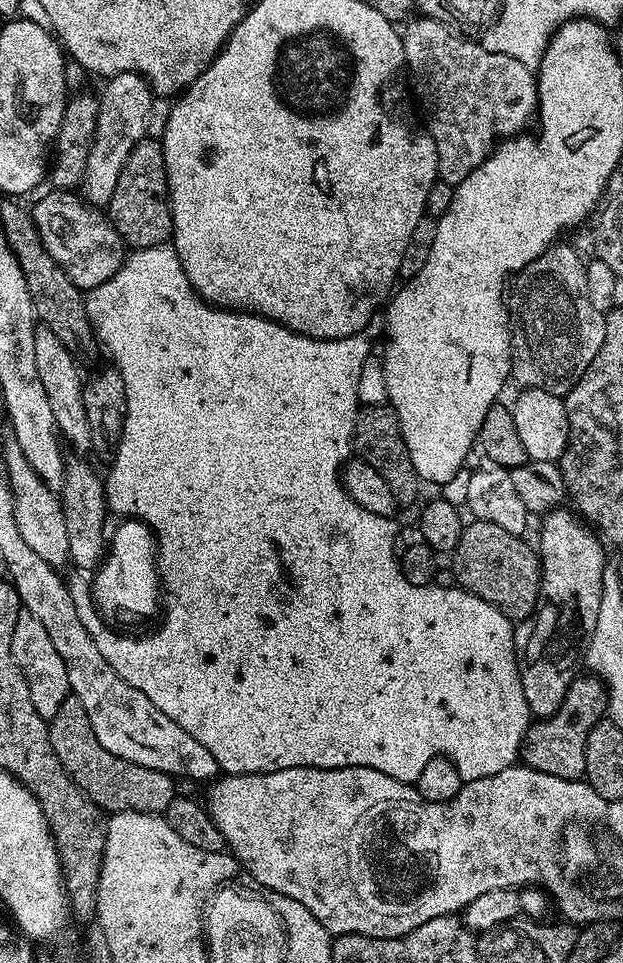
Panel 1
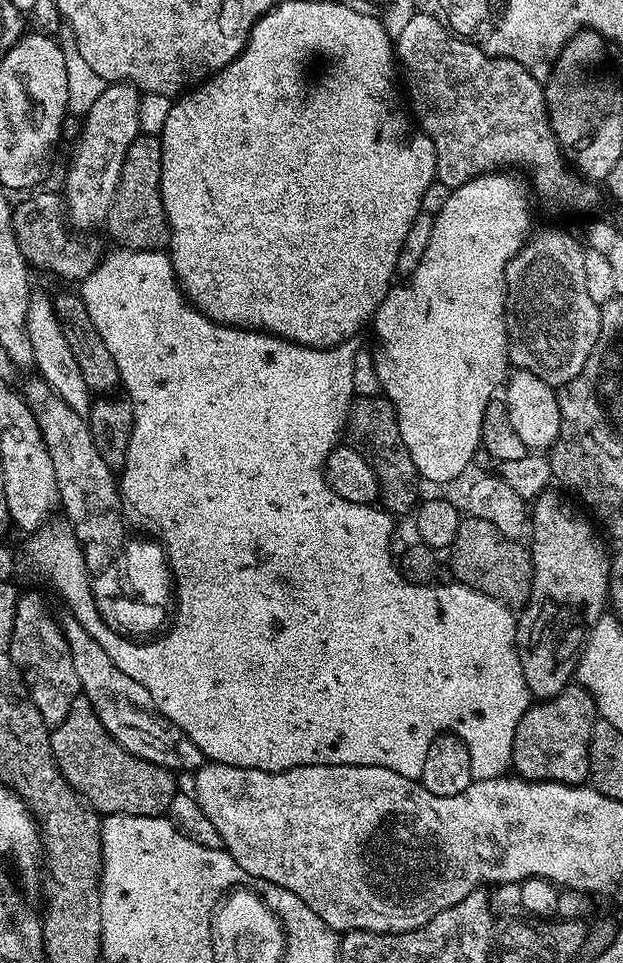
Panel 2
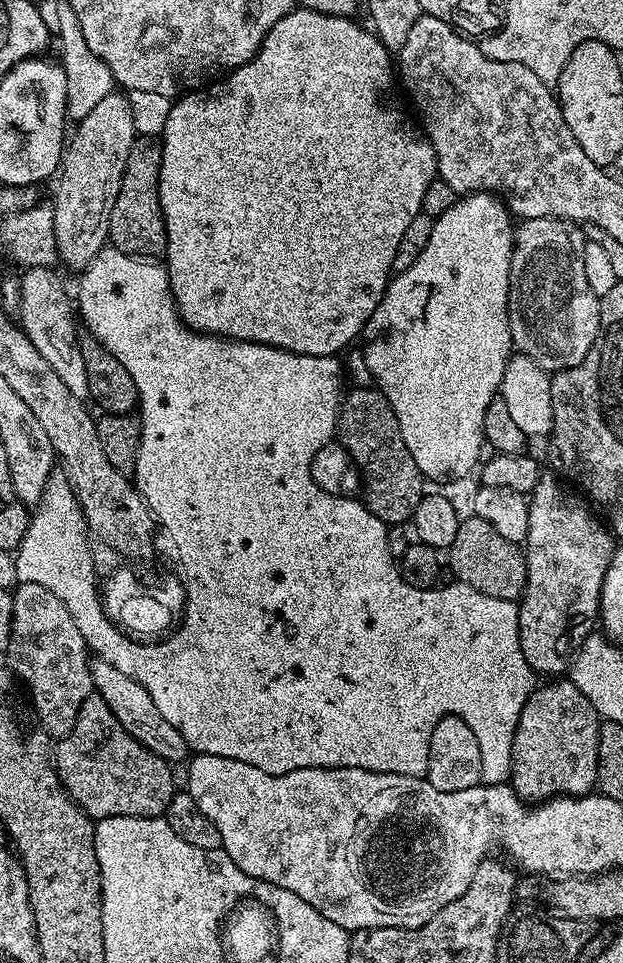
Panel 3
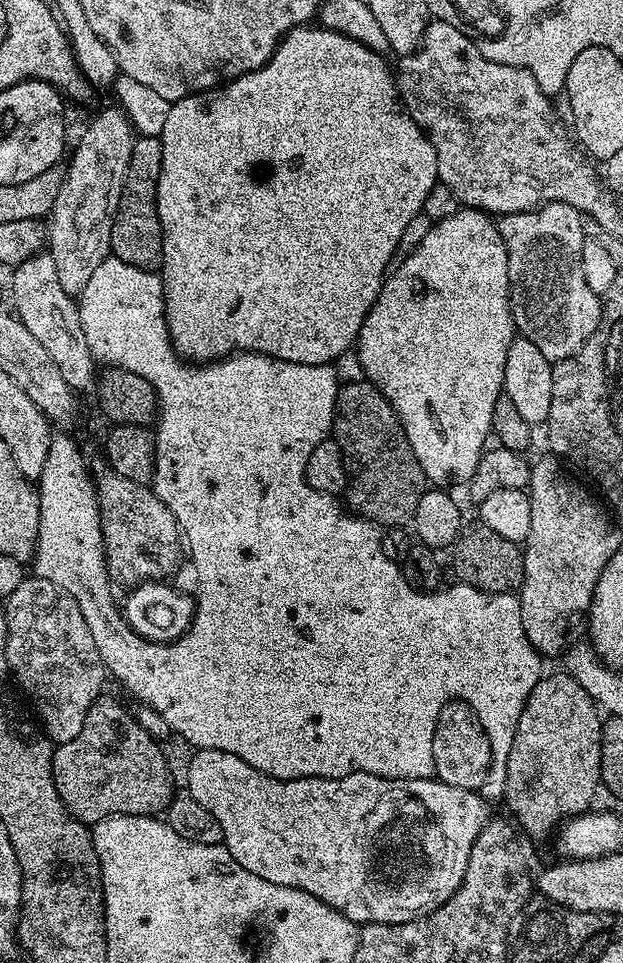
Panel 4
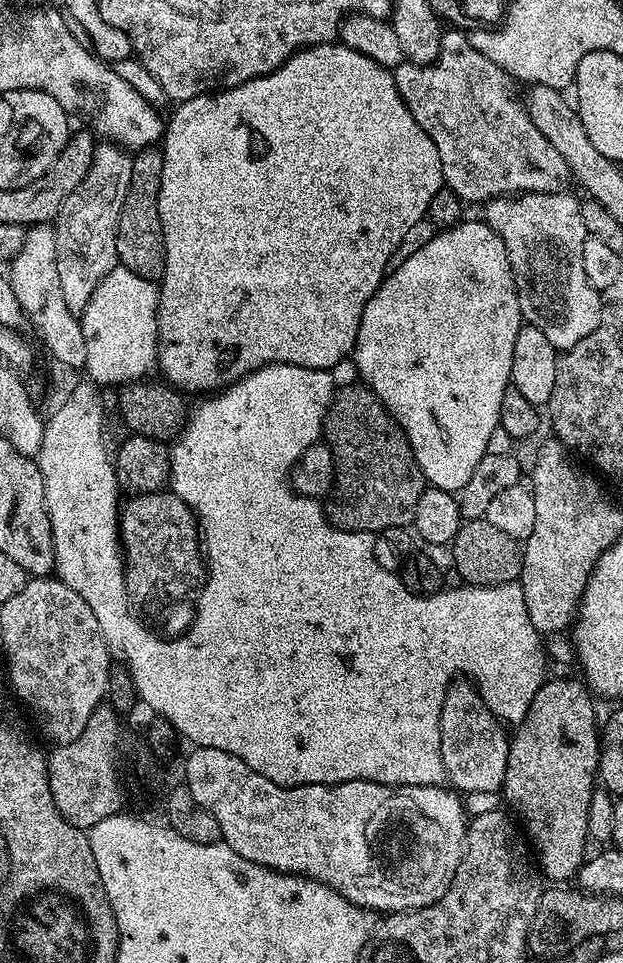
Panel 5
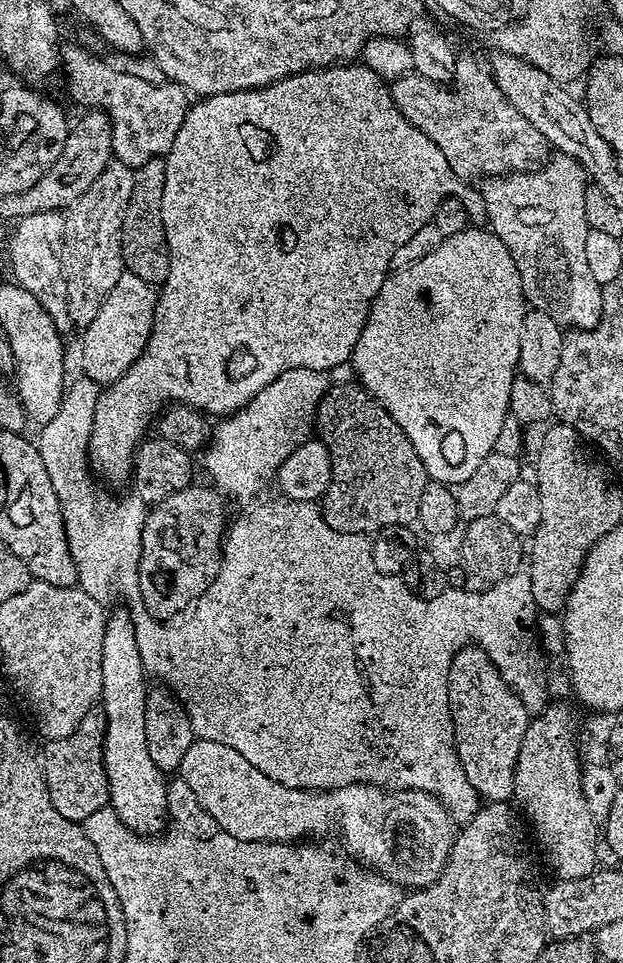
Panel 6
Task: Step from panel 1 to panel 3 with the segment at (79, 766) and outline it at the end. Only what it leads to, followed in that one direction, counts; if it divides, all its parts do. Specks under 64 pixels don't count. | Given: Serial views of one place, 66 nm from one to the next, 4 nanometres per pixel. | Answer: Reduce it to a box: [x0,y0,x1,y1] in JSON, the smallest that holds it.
[54,695,178,821]

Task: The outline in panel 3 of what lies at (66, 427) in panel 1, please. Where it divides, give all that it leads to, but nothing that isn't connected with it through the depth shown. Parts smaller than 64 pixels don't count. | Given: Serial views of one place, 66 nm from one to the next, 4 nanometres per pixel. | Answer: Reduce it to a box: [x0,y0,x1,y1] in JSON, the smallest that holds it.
[18,268,89,401]

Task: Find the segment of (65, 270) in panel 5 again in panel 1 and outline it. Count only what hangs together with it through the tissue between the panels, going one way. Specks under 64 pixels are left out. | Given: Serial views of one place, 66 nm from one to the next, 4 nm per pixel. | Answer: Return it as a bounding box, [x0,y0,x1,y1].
[82,72,154,206]

